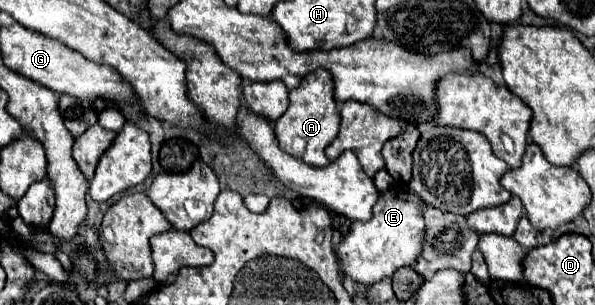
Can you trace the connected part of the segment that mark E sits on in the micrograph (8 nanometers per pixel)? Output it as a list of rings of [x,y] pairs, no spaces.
[[[395,186],[379,196],[373,206],[373,216],[367,222],[353,222],[347,236],[335,246],[335,254],[343,276],[351,276],[357,284],[371,286],[385,276],[393,276],[397,268],[411,266],[421,254],[423,242],[423,216],[421,198],[407,186]]]

